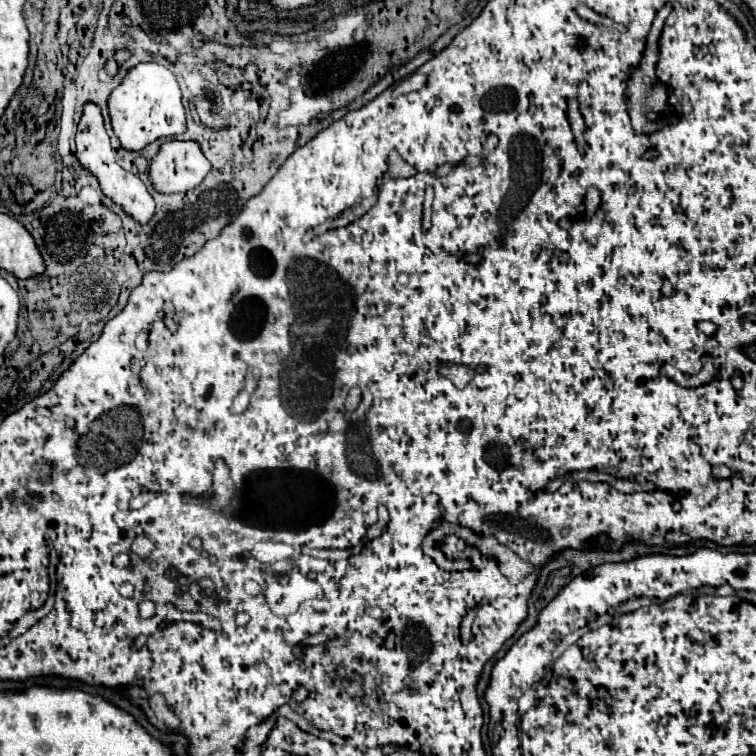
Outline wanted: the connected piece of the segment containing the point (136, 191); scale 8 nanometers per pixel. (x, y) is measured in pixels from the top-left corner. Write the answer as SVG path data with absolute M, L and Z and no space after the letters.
M88 102L82 108L82 118L78 122L78 132L76 132L76 156L78 156L80 164L98 178L104 194L108 198L112 198L116 204L120 204L132 218L136 218L142 224L152 218L152 214L154 214L154 200L152 200L150 192L146 190L146 186L140 182L138 176L122 170L114 162L112 146L110 146L110 136L108 136L106 128L104 128L102 112L100 112L100 108L94 102Z

